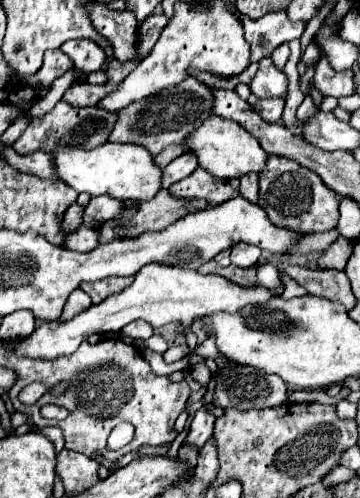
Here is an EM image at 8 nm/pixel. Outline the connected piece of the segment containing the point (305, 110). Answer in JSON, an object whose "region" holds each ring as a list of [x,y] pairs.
{"region":[[[306,95],[306,97],[304,97],[304,101],[302,101],[302,105],[298,107],[298,119],[300,119],[300,121],[304,121],[304,119],[312,117],[316,111],[318,111],[318,109],[314,107],[312,97],[310,97],[310,95]]]}

